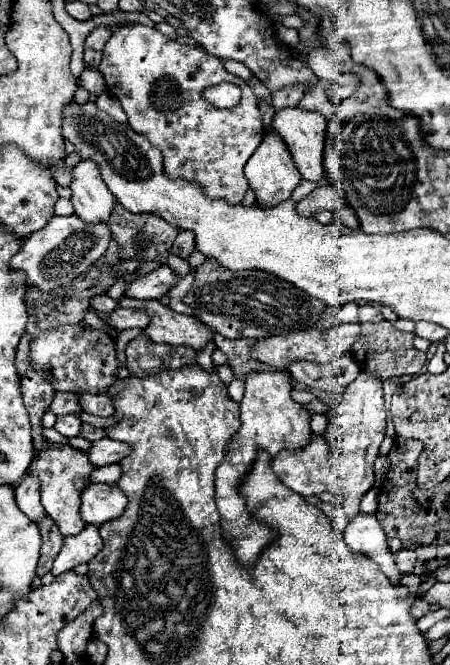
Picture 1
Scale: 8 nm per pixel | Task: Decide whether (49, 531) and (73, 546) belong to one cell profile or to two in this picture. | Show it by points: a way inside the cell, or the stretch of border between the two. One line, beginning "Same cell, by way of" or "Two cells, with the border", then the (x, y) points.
Two cells, with the border (50, 572), (53, 562), (57, 557), (57, 554), (61, 551), (64, 542), (64, 537)

